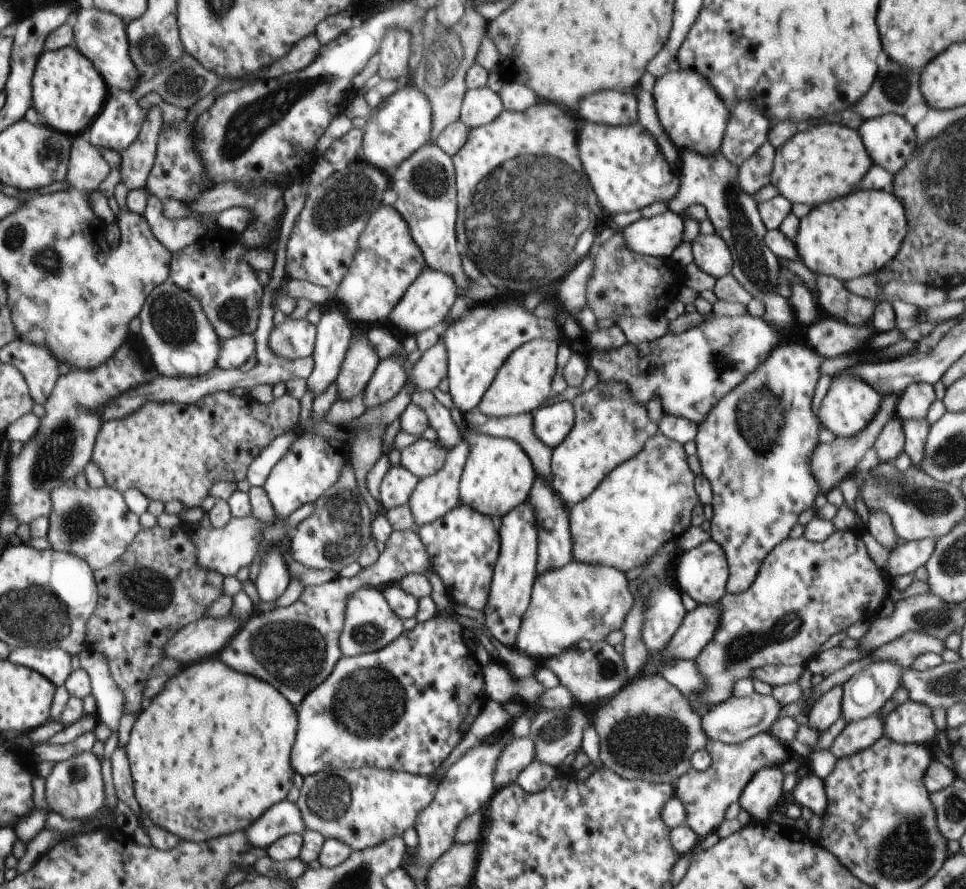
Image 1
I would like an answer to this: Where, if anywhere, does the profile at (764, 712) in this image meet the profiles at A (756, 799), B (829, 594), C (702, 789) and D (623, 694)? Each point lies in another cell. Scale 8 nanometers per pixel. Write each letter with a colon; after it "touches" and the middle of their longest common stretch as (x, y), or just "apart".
A: apart
B: touches (722, 700)
C: touches (736, 742)
D: touches (702, 729)

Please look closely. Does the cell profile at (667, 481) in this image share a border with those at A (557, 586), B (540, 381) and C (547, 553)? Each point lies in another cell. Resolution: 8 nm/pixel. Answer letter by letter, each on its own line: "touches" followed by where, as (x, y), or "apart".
A: touches (599, 565)
B: apart
C: touches (570, 534)

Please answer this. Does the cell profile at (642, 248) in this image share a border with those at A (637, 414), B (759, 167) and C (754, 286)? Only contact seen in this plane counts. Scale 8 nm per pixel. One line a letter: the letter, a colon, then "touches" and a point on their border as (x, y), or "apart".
A: apart
B: apart
C: touches (674, 212)

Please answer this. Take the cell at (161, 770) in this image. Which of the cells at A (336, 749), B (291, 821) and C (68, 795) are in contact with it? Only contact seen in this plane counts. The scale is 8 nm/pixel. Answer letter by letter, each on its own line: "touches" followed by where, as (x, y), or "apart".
A: touches (293, 743)
B: touches (264, 812)
C: apart

